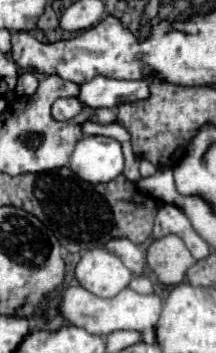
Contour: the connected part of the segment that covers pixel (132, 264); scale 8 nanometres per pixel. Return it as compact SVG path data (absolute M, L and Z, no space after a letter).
M112 237L104 247L114 253L134 275L144 275L144 253L136 243L132 243L126 237Z

